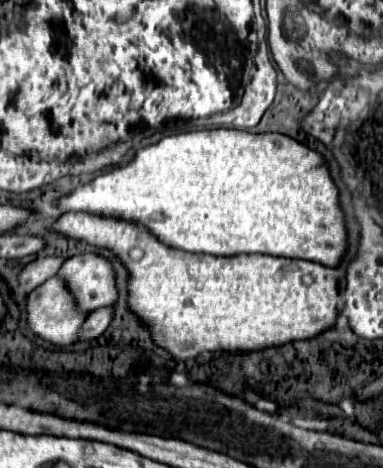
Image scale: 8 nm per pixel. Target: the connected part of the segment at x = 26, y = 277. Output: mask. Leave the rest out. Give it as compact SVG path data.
M38 254L38 258L34 262L30 262L22 274L20 274L20 284L26 284L26 294L32 292L36 286L40 286L42 282L46 282L48 278L56 276L58 270L62 268L66 258L60 256L46 256L46 254Z

